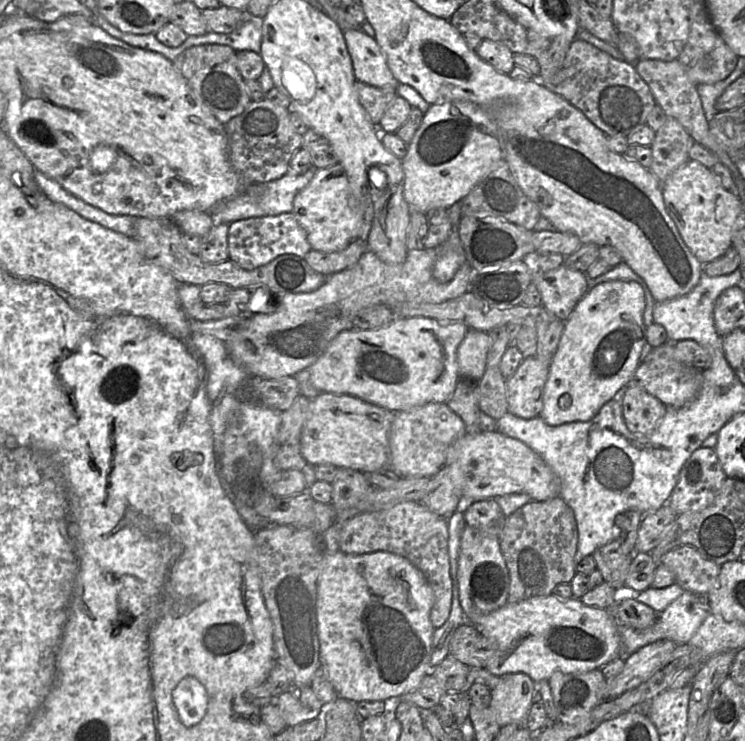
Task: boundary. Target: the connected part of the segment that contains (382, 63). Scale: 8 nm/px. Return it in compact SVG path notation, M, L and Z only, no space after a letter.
M358 28L344 31L344 39L358 82L375 87L398 86L399 82L390 71L375 37L368 36Z

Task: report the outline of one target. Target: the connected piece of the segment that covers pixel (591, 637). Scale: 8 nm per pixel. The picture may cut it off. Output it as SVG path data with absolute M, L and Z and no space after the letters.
M553 594L525 599L504 606L478 618L477 631L495 644L496 651L486 665L491 674L501 677L509 673L524 673L535 683L548 680L554 673L585 673L601 669L620 657L620 635L616 621L606 610L586 606L580 599L560 599Z

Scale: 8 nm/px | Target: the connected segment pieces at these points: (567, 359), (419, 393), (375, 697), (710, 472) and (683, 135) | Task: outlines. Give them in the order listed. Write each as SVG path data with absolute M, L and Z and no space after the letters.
M636 281L603 282L594 286L582 297L564 323L558 349L550 362L549 375L544 385L543 408L539 417L550 426L589 421L605 403L619 398L646 353L644 309L645 293Z
M396 317L389 324L376 329L344 330L308 368L310 379L320 392L349 394L393 413L429 402L447 403L460 379L456 353L468 330L461 323L443 323L428 317Z
M340 550L333 553L324 552L317 586L317 635L319 639L320 666L339 697L355 703L361 701L395 702L401 696L418 687L424 676L432 669L430 667L430 657L435 628L431 623L430 614L433 603L433 592L423 573L400 555L385 551L360 555L347 554Z
M699 447L682 466L668 504L680 515L708 507L726 479L714 448Z
M667 116L650 146L652 156L648 168L661 185L677 168L690 160L688 152L693 142L681 124Z

